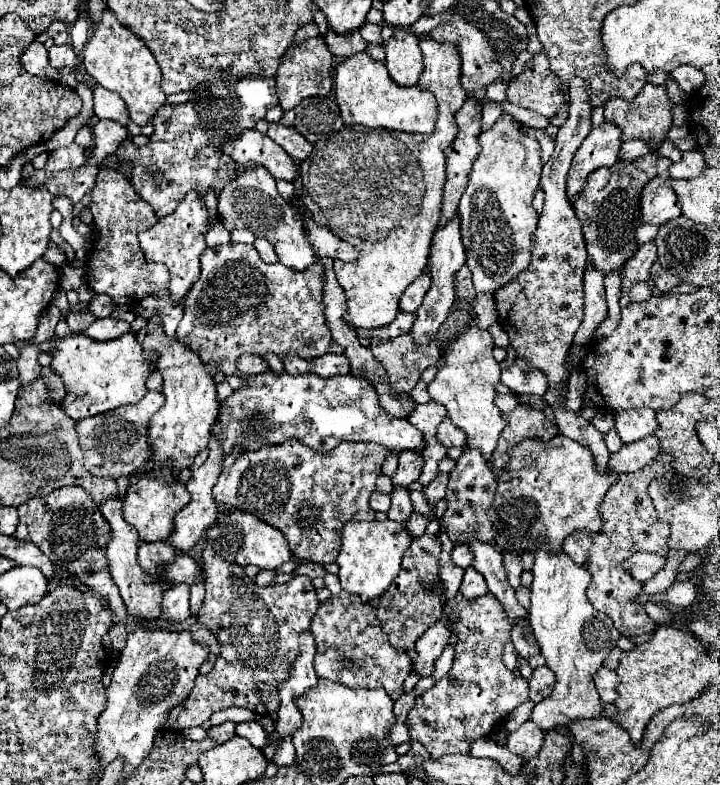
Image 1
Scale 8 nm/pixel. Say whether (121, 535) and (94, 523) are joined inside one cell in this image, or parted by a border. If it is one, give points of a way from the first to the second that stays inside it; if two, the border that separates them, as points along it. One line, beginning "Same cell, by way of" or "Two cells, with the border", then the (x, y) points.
Two cells, with the border (98, 504), (101, 515), (105, 518), (105, 523), (109, 524), (109, 540), (105, 551), (109, 562), (110, 574), (118, 585), (120, 596), (129, 615)

